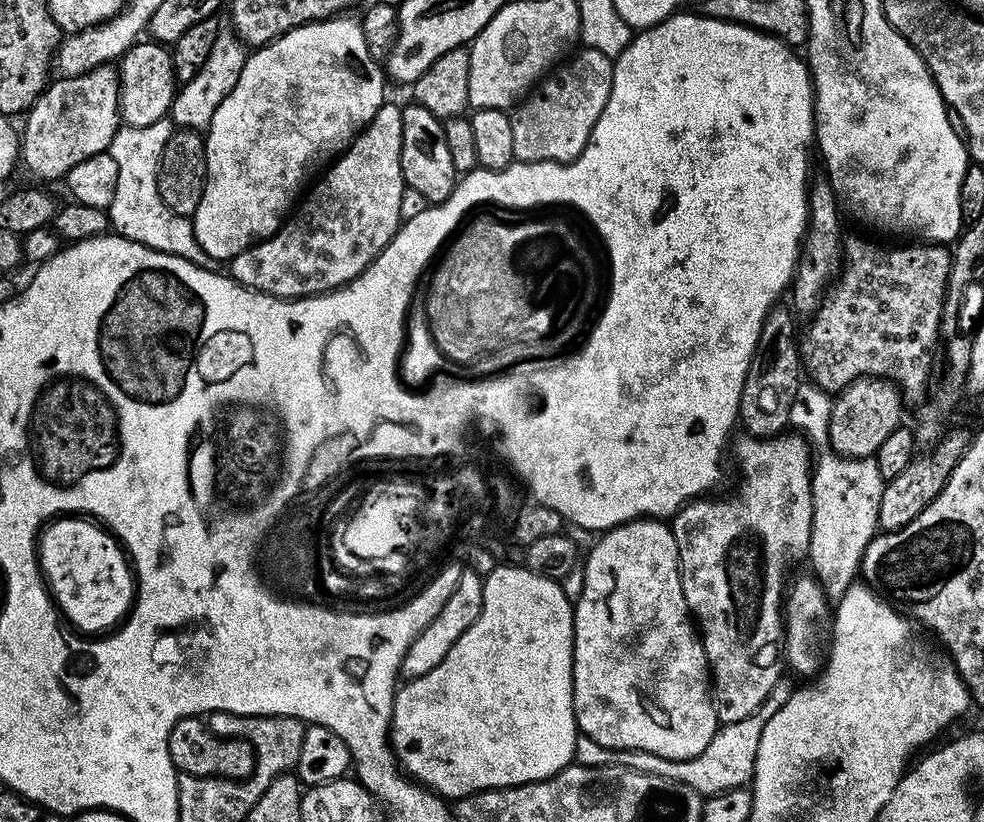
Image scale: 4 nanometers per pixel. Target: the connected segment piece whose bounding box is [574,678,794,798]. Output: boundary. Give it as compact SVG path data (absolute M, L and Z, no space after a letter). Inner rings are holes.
M782 678L774 682L770 694L766 694L764 701L746 718L738 722L720 724L712 733L710 742L702 754L698 754L689 760L667 760L658 754L640 752L634 750L620 750L618 748L604 748L598 742L594 742L583 734L576 738L575 763L582 766L626 766L630 770L638 770L642 774L658 774L662 778L670 778L674 782L682 782L690 786L701 797L719 796L726 790L743 788L751 785L752 775L756 772L756 759L760 756L760 743L765 743L766 733L769 731L774 714L786 706L786 702L792 697L794 684L788 678Z

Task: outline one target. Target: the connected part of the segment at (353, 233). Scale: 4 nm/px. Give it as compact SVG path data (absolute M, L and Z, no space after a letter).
M386 102L364 127L364 131L335 157L331 165L333 168L309 190L308 197L306 192L280 229L230 261L232 279L243 288L251 288L253 292L265 292L267 296L279 296L282 300L301 300L303 296L321 296L323 292L343 288L353 278L361 276L395 238L402 223L400 207L406 204L406 185L401 158L402 108L399 103Z

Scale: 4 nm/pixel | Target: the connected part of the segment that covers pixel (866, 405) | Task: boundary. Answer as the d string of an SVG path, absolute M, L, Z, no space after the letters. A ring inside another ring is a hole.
M865 378L856 380L832 401L829 442L844 457L875 457L876 451L896 428L901 427L902 392L890 380Z

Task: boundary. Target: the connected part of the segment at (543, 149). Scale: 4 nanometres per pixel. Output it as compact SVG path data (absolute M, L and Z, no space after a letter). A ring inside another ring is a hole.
M585 47L581 51L573 60L565 59L555 71L545 75L537 83L531 95L521 100L515 111L511 113L514 154L519 163L558 162L559 164L569 164L571 160L577 160L594 130L594 122L598 122L598 118L602 118L602 110L606 110L606 102L610 98L612 89L614 60L604 53L599 53L596 49Z

